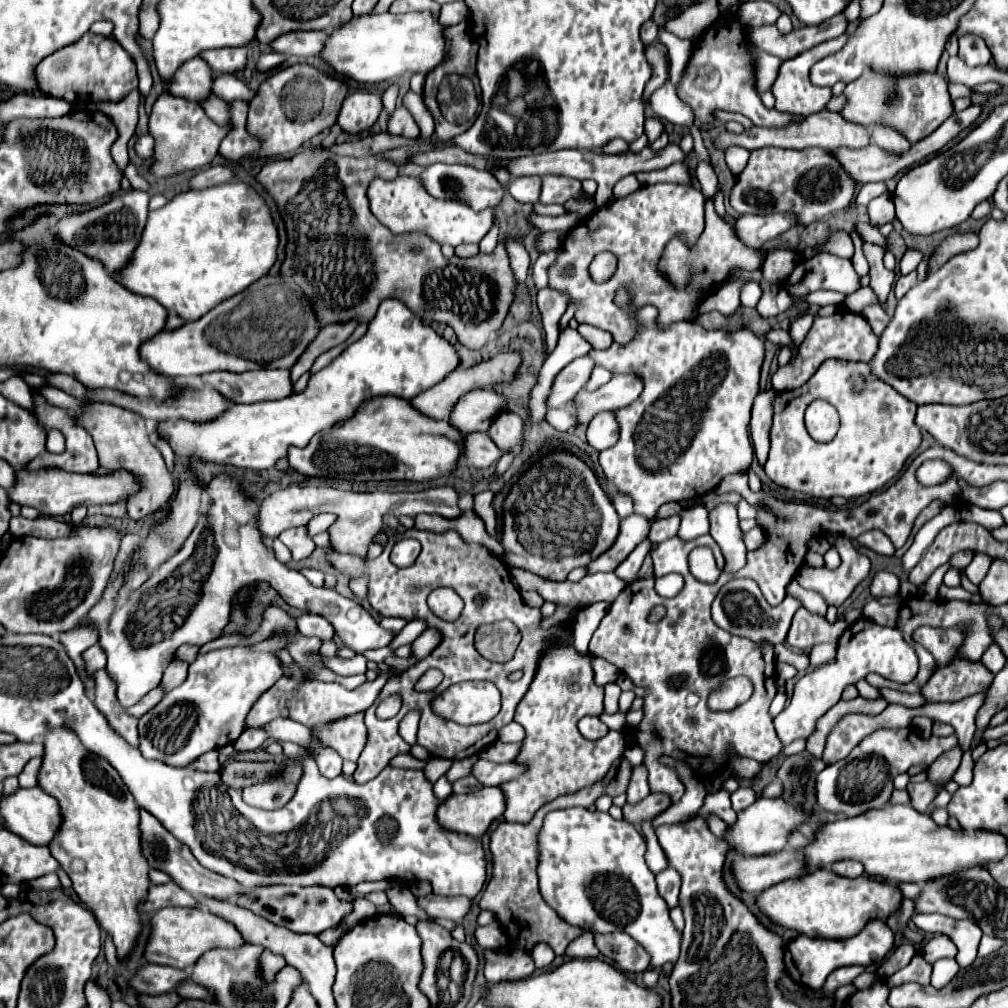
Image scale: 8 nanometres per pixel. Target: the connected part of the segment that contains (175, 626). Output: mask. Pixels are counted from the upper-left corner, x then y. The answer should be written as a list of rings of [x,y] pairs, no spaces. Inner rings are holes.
[[[226,472],[216,474],[208,484],[206,496],[210,500],[210,508],[182,548],[168,558],[128,602],[114,610],[106,628],[100,628],[98,642],[108,656],[108,672],[96,672],[94,678],[98,683],[93,702],[100,712],[104,712],[110,726],[132,746],[138,746],[138,718],[128,716],[124,708],[130,708],[148,694],[148,690],[160,684],[162,672],[174,660],[174,650],[180,644],[188,642],[202,646],[218,638],[222,628],[228,624],[234,592],[250,582],[264,580],[272,584],[272,588],[290,606],[324,616],[336,628],[336,636],[356,654],[386,648],[396,638],[396,632],[382,628],[380,622],[358,602],[340,596],[332,588],[312,586],[300,572],[290,570],[286,564],[276,560],[274,552],[264,544],[260,530],[256,528],[256,512],[260,510],[258,502],[242,490],[238,478]],[[108,674],[116,680],[118,692]]]

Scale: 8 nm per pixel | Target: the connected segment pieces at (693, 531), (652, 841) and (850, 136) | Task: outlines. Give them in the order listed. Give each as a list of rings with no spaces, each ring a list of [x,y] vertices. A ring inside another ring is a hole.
[[[677,502],[664,504],[658,512],[658,518],[674,514],[681,516],[680,532],[678,534],[680,534],[682,540],[692,540],[696,536],[702,536],[702,534],[710,532],[710,518],[708,518],[708,510],[704,506],[695,504],[684,508]]]
[[[644,822],[644,824],[642,824],[642,832],[644,832],[644,836],[646,836],[646,844],[648,844],[646,864],[648,864],[648,868],[650,868],[654,874],[658,874],[660,870],[668,868],[668,860],[666,860],[666,856],[664,856],[660,844],[658,844],[658,840],[656,840],[656,834],[654,834],[650,822]]]
[[[826,110],[826,112],[812,114],[804,122],[792,124],[788,128],[772,128],[772,130],[768,130],[768,128],[756,128],[756,126],[752,126],[750,130],[744,130],[742,134],[722,132],[720,136],[716,136],[714,146],[720,152],[726,152],[730,146],[740,146],[740,148],[746,148],[746,150],[754,150],[754,148],[760,148],[760,146],[778,146],[778,148],[796,148],[796,150],[808,148],[808,146],[818,146],[818,148],[832,150],[832,148],[838,148],[838,146],[862,148],[862,146],[868,144],[868,140],[870,140],[870,132],[864,126],[846,122],[840,114]]]

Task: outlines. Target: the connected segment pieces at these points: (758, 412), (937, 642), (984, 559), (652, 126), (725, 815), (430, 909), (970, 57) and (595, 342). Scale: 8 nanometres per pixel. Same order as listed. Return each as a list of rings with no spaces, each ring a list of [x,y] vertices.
[[[766,390],[756,396],[754,408],[752,408],[752,420],[750,420],[750,438],[754,444],[754,454],[760,462],[760,466],[766,464],[768,458],[768,430],[772,424],[772,390]]]
[[[922,626],[916,630],[914,634],[914,640],[920,642],[922,646],[926,646],[934,658],[944,664],[948,660],[952,660],[956,648],[962,644],[962,630],[960,628],[948,628],[948,630],[942,630],[942,628],[930,628],[930,626]]]
[[[974,554],[974,560],[970,562],[970,566],[968,566],[964,572],[966,572],[968,580],[978,586],[978,584],[984,580],[990,564],[992,564],[992,560],[988,560],[988,556],[984,556],[984,554]]]
[[[650,116],[650,118],[646,118],[646,126],[644,126],[644,130],[646,130],[648,140],[652,142],[652,140],[656,140],[656,138],[664,132],[664,124],[662,124],[662,120],[660,120],[660,118]]]
[[[718,790],[718,792],[710,792],[700,808],[700,818],[708,818],[710,814],[722,818],[728,826],[736,822],[736,812],[730,806],[730,792],[726,790]]]
[[[426,896],[426,898],[418,898],[418,904],[432,916],[432,918],[448,918],[452,922],[462,924],[464,918],[470,912],[472,900],[468,896]]]
[[[960,36],[960,50],[958,50],[958,58],[962,62],[966,62],[968,66],[976,68],[976,66],[988,66],[992,60],[992,54],[986,46],[986,42],[978,36]]]
[[[580,326],[578,332],[582,332],[582,336],[588,338],[592,348],[608,348],[612,344],[610,332],[604,332],[604,330],[598,330],[598,328],[592,328],[592,326],[584,326],[584,328]]]

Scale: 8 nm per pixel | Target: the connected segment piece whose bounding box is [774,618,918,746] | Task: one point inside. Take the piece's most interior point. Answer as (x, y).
(865, 647)

